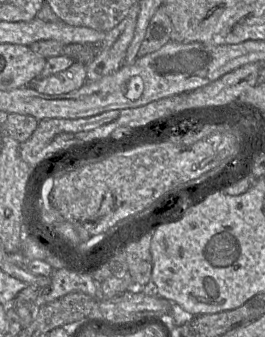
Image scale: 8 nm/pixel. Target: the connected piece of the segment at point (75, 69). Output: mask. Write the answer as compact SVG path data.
M74 62L70 68L40 81L33 82L32 80L26 87L32 87L42 94L60 95L79 89L86 81L86 65Z

